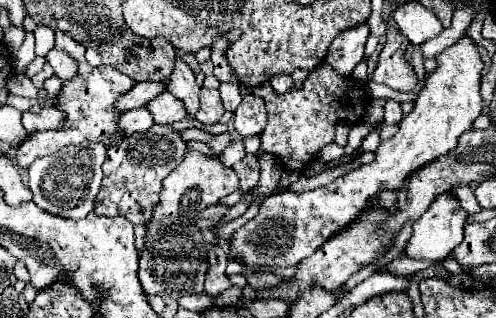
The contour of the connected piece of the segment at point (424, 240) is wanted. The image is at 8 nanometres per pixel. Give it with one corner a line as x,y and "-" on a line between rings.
440,193
430,207
424,211
424,215
414,221
414,233
406,245
406,255
412,259
444,259
452,253
456,245
462,243
464,237
464,225
468,221
468,213
460,207
460,199
452,193

